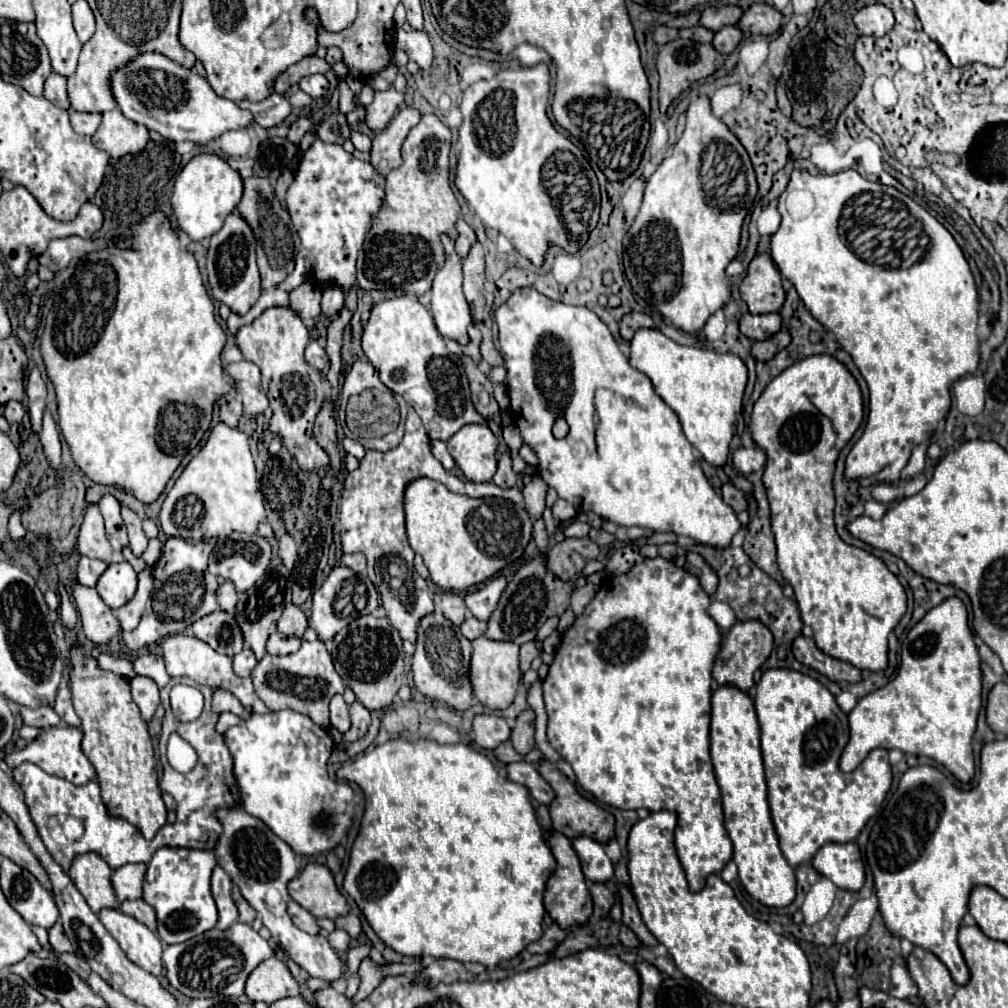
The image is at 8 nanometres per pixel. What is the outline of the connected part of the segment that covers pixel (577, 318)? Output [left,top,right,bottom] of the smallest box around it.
[494,287,740,547]

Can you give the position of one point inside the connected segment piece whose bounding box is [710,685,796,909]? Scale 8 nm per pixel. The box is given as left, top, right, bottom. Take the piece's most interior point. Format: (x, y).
(735, 734)

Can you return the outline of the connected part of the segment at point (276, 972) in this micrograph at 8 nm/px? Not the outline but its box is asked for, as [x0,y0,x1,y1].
[246,957,300,1003]

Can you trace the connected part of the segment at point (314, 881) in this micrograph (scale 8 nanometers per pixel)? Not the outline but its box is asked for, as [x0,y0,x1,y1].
[288,865,348,919]

